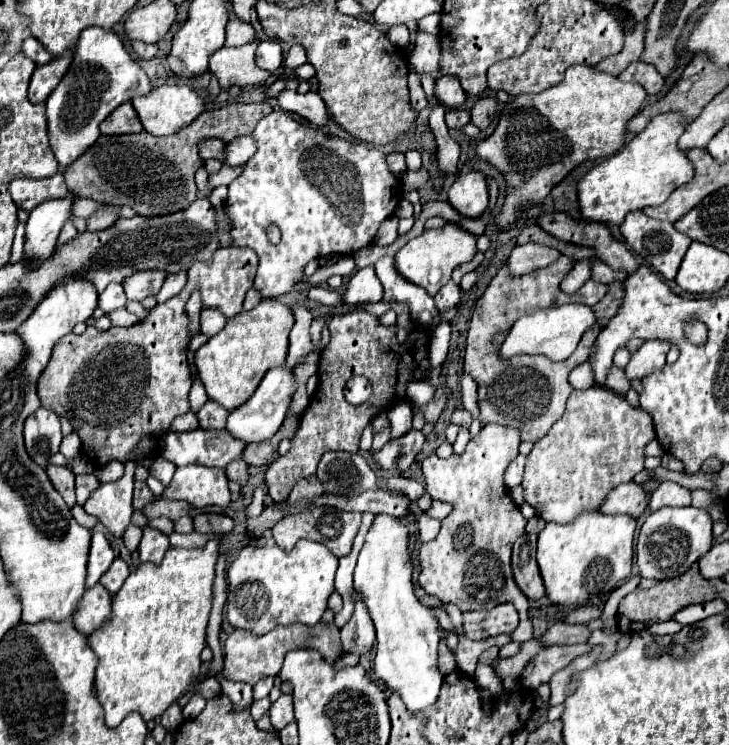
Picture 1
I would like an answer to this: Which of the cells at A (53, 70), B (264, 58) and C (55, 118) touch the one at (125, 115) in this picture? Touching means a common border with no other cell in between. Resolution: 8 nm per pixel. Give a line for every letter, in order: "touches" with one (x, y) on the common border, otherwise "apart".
A: apart
B: apart
C: touches (110, 113)

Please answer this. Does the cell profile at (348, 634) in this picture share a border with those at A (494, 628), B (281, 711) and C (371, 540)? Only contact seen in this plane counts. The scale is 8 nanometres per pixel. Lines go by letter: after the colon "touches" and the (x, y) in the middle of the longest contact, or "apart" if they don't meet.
A: apart
B: apart
C: touches (370, 616)

